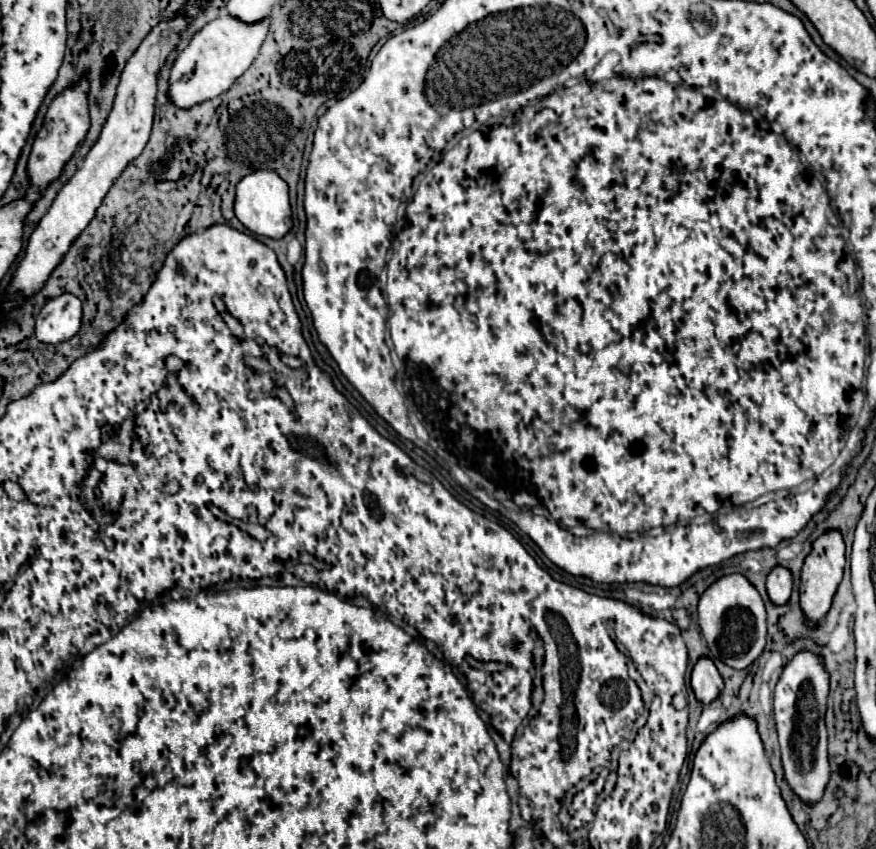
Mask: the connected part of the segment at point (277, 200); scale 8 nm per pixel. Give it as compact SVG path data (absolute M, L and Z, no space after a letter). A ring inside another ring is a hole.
M256 171L246 175L236 187L236 217L240 223L256 235L282 239L292 227L292 211L288 201L288 185L274 171Z

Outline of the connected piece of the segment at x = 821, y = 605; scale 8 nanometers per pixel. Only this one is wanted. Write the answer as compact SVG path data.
M838 529L824 531L820 537L814 539L812 551L804 559L802 567L802 579L800 579L800 605L802 611L808 617L810 625L816 625L818 619L822 619L832 603L832 597L842 581L842 571L844 571L844 539Z

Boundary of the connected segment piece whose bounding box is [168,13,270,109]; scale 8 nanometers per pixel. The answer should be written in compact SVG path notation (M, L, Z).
M222 13L218 19L208 23L198 35L192 37L190 45L176 59L170 73L170 87L168 87L170 99L178 107L190 109L192 105L198 105L206 99L214 99L226 89L230 89L230 85L256 59L266 39L268 27L270 27L270 17L260 19L256 23L244 23L228 13Z

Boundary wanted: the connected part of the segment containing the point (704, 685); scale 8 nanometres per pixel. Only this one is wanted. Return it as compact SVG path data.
M700 657L696 661L696 665L692 667L690 685L692 685L698 701L702 701L702 703L712 703L724 689L724 681L722 681L716 665L708 657Z

